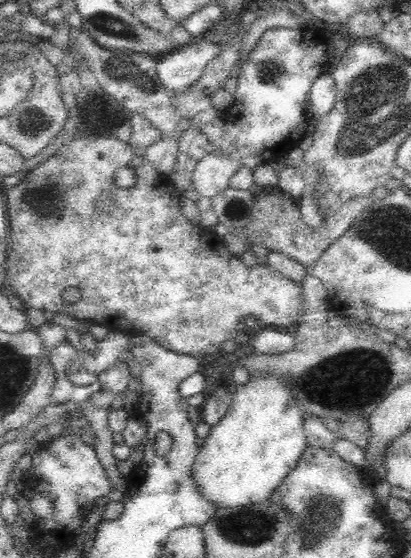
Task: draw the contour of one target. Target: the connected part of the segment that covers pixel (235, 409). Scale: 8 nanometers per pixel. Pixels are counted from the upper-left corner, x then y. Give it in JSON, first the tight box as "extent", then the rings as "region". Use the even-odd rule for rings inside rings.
{"extent":[193,375,307,507],"region":[[[263,375],[253,377],[247,385],[237,389],[219,387],[205,399],[201,405],[201,421],[211,427],[211,433],[195,459],[193,479],[199,493],[207,501],[217,507],[249,507],[251,503],[271,501],[277,497],[277,487],[297,467],[301,455],[307,449],[303,409],[295,401],[297,399],[281,379]]]}

